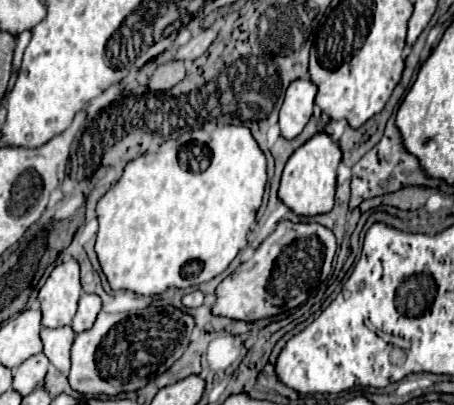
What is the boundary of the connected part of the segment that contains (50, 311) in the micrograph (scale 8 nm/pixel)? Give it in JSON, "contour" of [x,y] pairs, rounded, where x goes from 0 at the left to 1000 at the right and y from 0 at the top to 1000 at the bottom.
{"contour":[[[150,640],[128,649],[84,723],[93,758],[93,802],[97,807],[154,802],[167,778],[176,723],[181,704],[172,644]]]}

